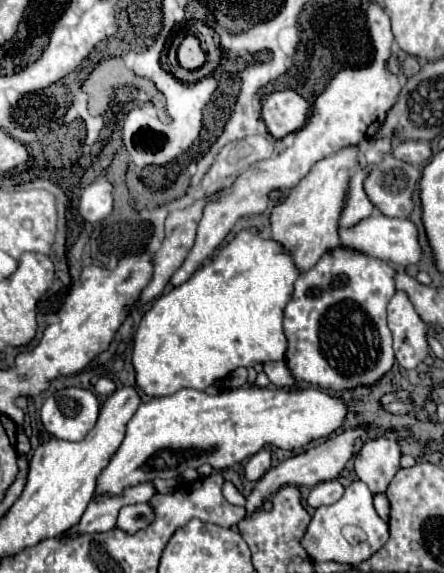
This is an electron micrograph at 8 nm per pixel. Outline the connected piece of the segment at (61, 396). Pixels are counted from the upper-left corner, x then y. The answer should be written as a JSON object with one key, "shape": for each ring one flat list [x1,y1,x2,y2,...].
{"shape":[[64,388,42,406,44,428,60,440,82,440,98,418,98,400,90,390]]}

